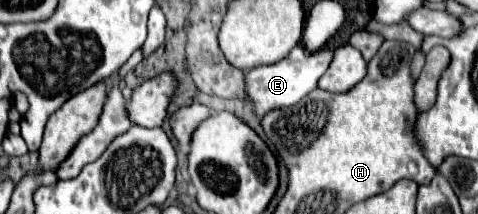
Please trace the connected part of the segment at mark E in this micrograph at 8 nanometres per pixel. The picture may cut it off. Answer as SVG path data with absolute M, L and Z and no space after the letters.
M297 45L279 63L263 65L263 67L255 67L255 69L247 71L247 93L249 93L251 103L255 105L257 115L263 117L271 109L291 107L295 103L299 103L307 93L317 89L319 79L323 77L323 73L327 71L327 67L333 61L333 53L335 53L335 49L329 49L329 47L323 47L315 53L309 53L303 45Z

